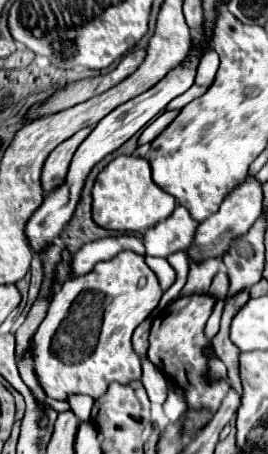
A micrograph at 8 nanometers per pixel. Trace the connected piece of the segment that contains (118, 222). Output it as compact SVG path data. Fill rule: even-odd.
M118 156L112 160L98 174L92 198L92 220L100 228L116 232L144 232L160 220L166 220L176 208L176 198L154 184L148 160L138 156Z

